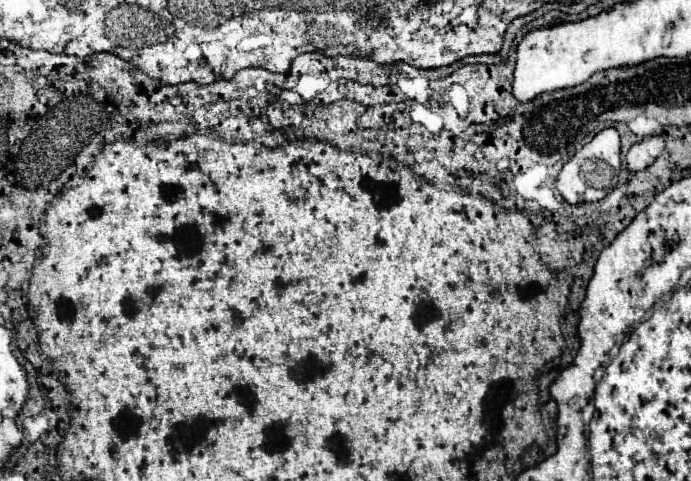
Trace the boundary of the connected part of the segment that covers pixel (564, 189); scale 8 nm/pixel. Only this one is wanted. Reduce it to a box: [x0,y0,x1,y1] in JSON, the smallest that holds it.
[557,129,621,205]

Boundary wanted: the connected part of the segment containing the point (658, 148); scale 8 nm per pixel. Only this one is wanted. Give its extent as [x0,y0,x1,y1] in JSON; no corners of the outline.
[627,135,665,171]

